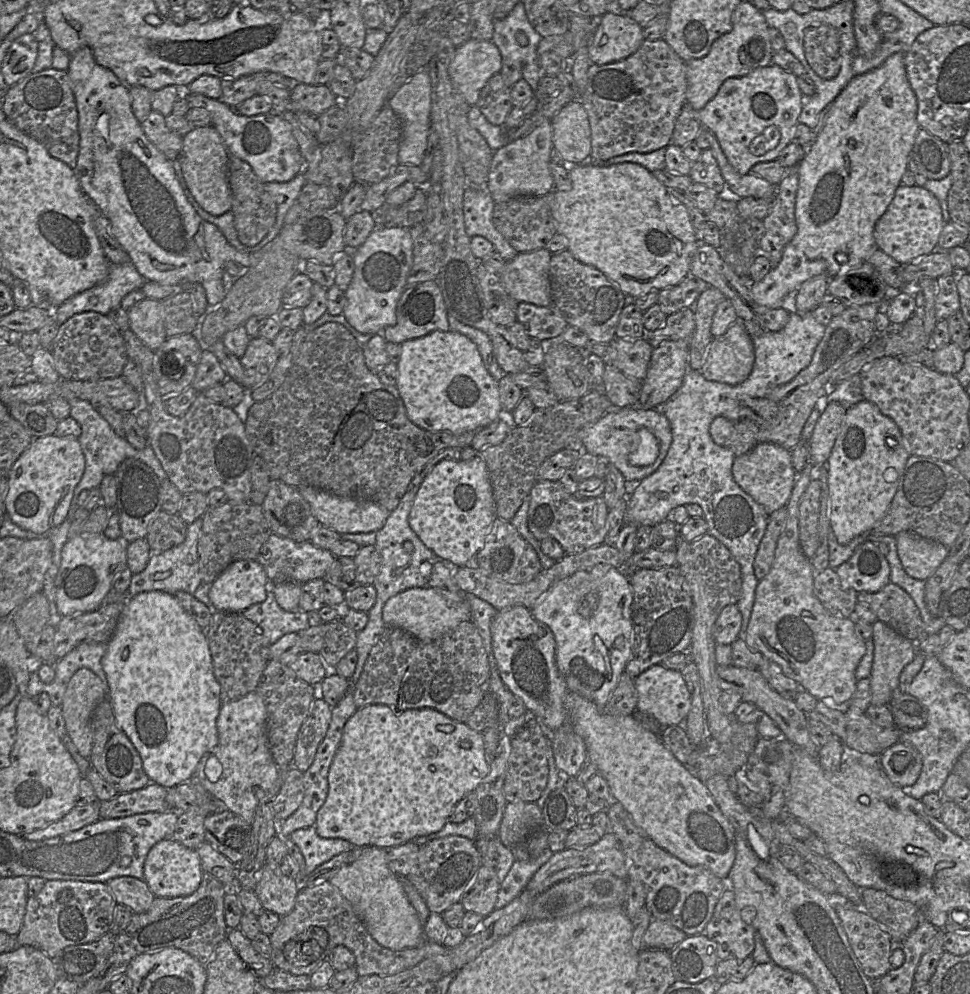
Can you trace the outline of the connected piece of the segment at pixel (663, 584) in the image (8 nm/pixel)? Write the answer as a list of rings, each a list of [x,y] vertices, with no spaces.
[[[677,566],[637,569],[629,577],[632,587],[632,651],[625,672],[636,678],[675,653],[689,650],[694,627],[694,606]]]

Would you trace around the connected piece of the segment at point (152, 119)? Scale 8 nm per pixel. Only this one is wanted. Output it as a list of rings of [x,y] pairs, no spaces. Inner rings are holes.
[[[151,110],[141,123],[141,128],[151,143],[169,160],[175,161],[182,151],[182,137],[173,133],[166,125],[166,117]]]

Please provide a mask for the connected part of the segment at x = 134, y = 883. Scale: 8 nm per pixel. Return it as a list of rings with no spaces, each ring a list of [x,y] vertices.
[[[119,876],[107,882],[118,904],[125,905],[134,913],[146,912],[156,896],[144,879]]]

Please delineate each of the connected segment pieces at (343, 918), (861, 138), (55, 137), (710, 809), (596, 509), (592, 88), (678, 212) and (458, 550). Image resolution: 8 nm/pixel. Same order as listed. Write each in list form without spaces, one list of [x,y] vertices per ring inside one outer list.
[[[329,881],[301,888],[293,910],[281,917],[279,925],[269,936],[272,946],[270,960],[274,967],[295,976],[310,976],[324,961],[329,960],[332,951],[339,945],[347,947],[354,954],[359,977],[393,975],[413,968],[425,958],[421,946],[393,951],[379,945],[350,903]]]
[[[896,52],[890,55],[879,67],[853,77],[831,104],[824,127],[816,136],[815,140],[808,146],[803,158],[798,163],[799,182],[795,202],[797,233],[783,249],[782,258],[778,265],[773,267],[762,280],[752,283],[750,292],[757,304],[771,309],[783,308],[789,313],[795,312],[794,304],[791,303],[793,296],[795,298],[795,293],[806,280],[815,276],[825,276],[832,279],[840,272],[857,268],[862,263],[867,262],[869,255],[875,249],[875,225],[887,210],[897,187],[901,184],[901,178],[908,167],[909,155],[913,148],[916,134],[920,129],[916,119],[917,98],[907,78],[904,55],[904,52]]]
[[[48,68],[31,73],[4,91],[3,113],[24,134],[41,143],[53,157],[75,171],[80,135],[78,112],[67,71]]]
[[[517,605],[501,611],[497,611],[493,617],[490,625],[491,641],[492,641],[492,651],[497,664],[497,669],[500,677],[509,691],[511,691],[515,696],[520,698],[525,705],[527,712],[535,719],[545,730],[555,731],[566,723],[570,723],[574,731],[580,735],[586,745],[588,760],[593,762],[597,771],[602,775],[609,785],[609,789],[612,795],[612,799],[621,803],[625,810],[630,814],[634,823],[644,830],[647,835],[661,848],[672,854],[673,856],[679,858],[684,863],[689,866],[703,866],[709,869],[714,875],[722,880],[726,880],[729,872],[734,864],[736,849],[735,849],[735,838],[736,833],[732,824],[724,816],[718,805],[716,804],[714,798],[706,787],[705,783],[702,782],[697,775],[681,764],[674,755],[666,748],[662,743],[659,736],[652,733],[651,731],[644,728],[632,715],[613,715],[604,709],[600,709],[592,701],[582,697],[581,695],[572,692],[568,689],[566,682],[560,673],[557,663],[556,663],[556,643],[550,628],[544,623],[536,620],[531,612],[524,606]]]
[[[558,481],[536,482],[529,496],[528,528],[540,542],[548,537],[554,538],[560,543],[566,555],[580,553],[605,543],[607,539],[607,516],[609,508],[603,497],[581,498],[578,495],[571,495]]]
[[[644,39],[639,49],[629,57],[620,61],[615,61],[605,65],[591,64],[588,69],[587,84],[585,92],[580,101],[583,104],[589,119],[591,131],[591,158],[599,161],[606,161],[610,158],[623,154],[637,152],[649,153],[655,150],[666,148],[671,143],[672,134],[674,132],[676,120],[686,103],[687,78],[685,62],[670,47],[664,39],[646,40]]]
[[[629,162],[610,166],[586,164],[575,166],[569,171],[569,176],[572,181],[571,190],[555,191],[553,218],[557,233],[567,237],[567,250],[569,250],[576,260],[598,269],[610,280],[615,282],[625,295],[630,295],[634,298],[646,295],[650,291],[660,291],[667,287],[674,286],[680,283],[685,277],[690,276],[691,260],[700,242],[696,239],[694,229],[686,209],[681,204],[676,203],[673,199],[671,199],[667,191],[668,188],[662,185],[649,170],[639,164]]]
[[[480,454],[468,461],[440,461],[423,479],[408,515],[411,530],[442,561],[469,567],[483,548],[493,520],[495,502],[485,461]]]

